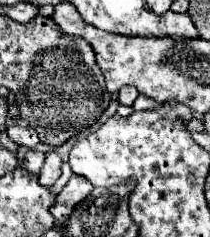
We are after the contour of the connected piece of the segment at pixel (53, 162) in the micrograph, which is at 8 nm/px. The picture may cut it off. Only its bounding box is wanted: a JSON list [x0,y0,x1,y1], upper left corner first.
[38,151,62,187]

